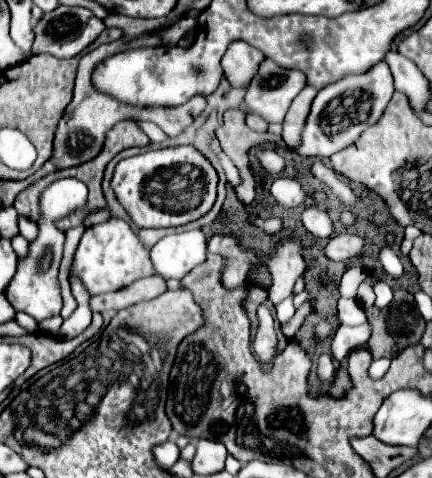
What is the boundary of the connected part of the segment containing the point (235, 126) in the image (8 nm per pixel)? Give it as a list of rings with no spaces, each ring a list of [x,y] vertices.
[[[235,108],[223,114],[223,122],[217,126],[217,138],[221,142],[223,152],[233,160],[239,172],[249,172],[249,150],[259,144],[267,144],[269,140],[279,140],[273,134],[257,134],[251,132],[245,124],[245,112]]]

